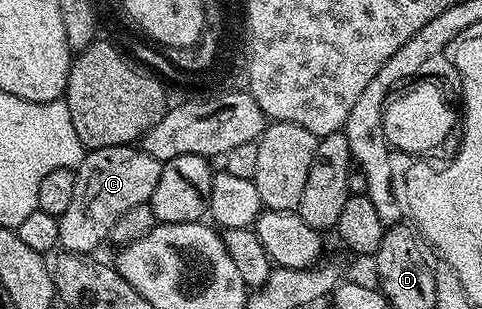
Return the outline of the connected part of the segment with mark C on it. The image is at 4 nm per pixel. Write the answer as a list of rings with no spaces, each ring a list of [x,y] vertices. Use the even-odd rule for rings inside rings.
[[[120,144],[119,146],[107,146],[106,148],[94,148],[86,151],[81,165],[76,170],[75,190],[71,202],[65,213],[59,217],[59,245],[67,252],[96,253],[97,247],[104,240],[110,239],[113,224],[119,222],[122,214],[127,214],[131,206],[137,206],[149,201],[155,190],[155,182],[159,182],[162,161],[151,158],[151,154],[142,152],[140,147],[133,144]]]

